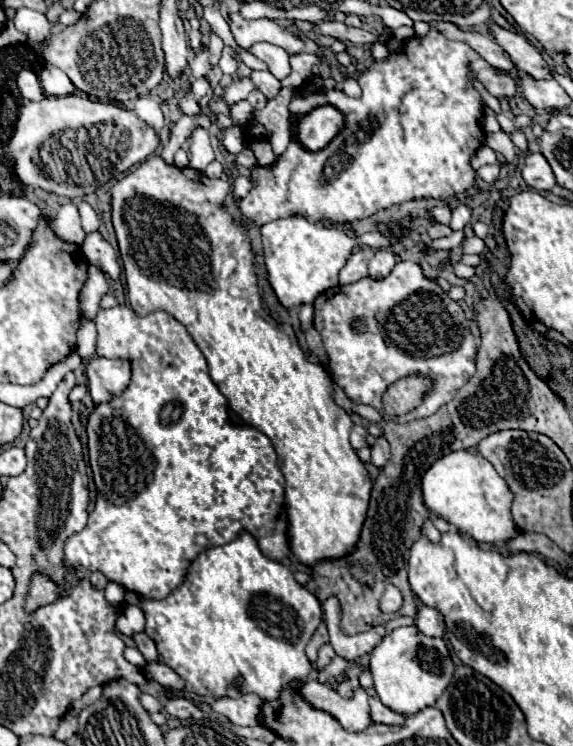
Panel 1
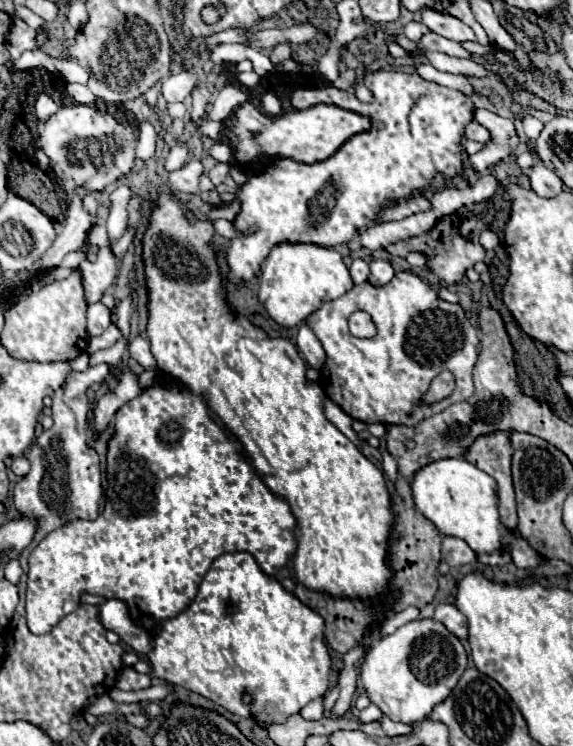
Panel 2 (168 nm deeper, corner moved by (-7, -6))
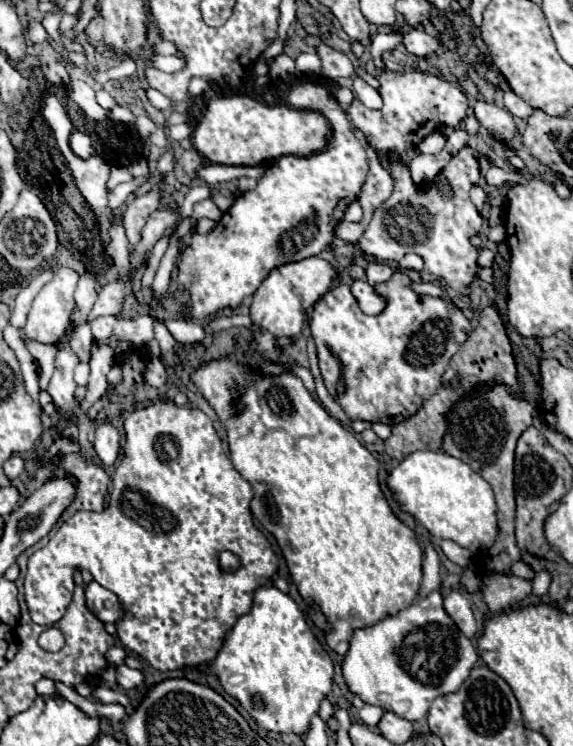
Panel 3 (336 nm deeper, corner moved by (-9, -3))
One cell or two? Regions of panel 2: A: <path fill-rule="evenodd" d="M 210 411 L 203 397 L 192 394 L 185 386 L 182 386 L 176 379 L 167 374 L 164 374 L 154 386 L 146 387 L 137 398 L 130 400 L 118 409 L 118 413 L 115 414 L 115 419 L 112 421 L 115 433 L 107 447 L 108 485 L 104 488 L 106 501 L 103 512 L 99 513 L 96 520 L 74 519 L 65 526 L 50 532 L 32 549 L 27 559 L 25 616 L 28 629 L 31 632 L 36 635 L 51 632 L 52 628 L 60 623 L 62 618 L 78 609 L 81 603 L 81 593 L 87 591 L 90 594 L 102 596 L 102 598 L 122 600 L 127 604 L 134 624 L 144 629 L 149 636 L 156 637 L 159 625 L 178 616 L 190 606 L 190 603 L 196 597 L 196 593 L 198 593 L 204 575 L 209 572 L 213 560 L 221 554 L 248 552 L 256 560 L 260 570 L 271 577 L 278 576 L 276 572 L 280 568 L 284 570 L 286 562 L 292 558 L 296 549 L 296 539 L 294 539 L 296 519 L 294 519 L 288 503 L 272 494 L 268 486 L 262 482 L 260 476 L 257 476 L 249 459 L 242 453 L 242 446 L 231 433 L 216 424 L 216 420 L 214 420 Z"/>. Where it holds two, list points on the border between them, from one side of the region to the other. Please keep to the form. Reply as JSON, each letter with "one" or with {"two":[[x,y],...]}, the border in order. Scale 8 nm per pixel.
{"A":"one"}

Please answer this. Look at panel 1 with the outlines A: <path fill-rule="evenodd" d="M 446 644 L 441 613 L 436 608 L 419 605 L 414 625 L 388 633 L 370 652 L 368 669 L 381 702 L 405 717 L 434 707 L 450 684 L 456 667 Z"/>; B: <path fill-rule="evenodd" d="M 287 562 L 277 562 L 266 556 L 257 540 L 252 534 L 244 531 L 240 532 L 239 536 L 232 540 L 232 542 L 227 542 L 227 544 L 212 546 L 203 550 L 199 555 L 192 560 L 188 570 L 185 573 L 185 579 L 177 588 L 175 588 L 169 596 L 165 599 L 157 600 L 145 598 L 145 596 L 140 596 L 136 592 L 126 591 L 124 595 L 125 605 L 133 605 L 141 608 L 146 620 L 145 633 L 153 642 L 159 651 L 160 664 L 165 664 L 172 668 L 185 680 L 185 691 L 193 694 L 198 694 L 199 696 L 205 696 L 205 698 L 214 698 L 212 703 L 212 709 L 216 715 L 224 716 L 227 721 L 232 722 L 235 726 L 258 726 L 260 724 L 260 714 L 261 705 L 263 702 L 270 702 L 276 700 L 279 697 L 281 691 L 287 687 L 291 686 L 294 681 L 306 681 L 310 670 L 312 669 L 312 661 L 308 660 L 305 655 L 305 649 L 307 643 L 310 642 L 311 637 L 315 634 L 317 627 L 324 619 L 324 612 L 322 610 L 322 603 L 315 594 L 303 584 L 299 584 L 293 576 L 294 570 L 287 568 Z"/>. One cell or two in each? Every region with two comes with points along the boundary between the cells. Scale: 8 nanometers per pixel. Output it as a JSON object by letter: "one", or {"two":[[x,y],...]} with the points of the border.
{"A":{"two":[[413,625],[426,635],[444,638]]},"B":{"two":[[215,699],[224,696],[238,697],[247,692],[252,692],[256,693],[263,701]]}}

